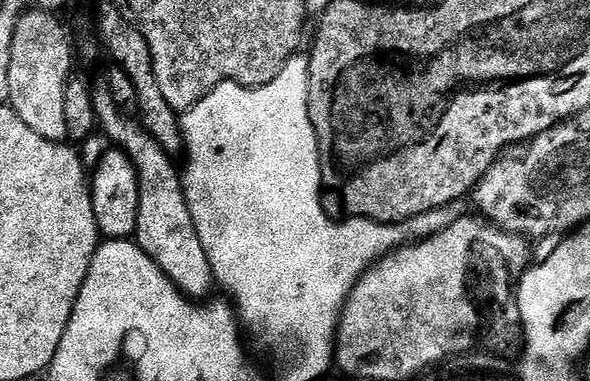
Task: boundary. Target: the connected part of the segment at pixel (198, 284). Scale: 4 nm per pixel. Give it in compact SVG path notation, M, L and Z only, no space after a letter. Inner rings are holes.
M101 87L93 94L100 132L110 137L116 148L131 159L139 181L139 219L135 240L137 246L171 279L171 283L190 299L205 299L215 289L213 268L199 243L191 211L187 207L185 191L181 188L182 174L173 166L174 158L165 153L147 130L132 116L120 113L111 99L108 88Z

